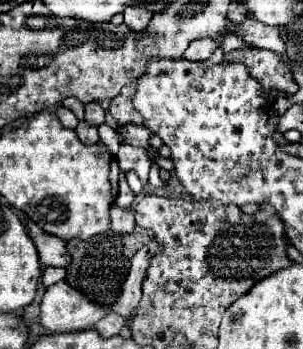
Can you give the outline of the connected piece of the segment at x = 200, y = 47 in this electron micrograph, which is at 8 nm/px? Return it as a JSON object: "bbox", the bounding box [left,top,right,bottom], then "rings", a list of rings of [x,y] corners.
{"bbox":[185,39,217,61],"rings":[[[201,39],[201,41],[195,41],[187,47],[185,55],[187,59],[195,59],[195,61],[201,61],[201,59],[209,59],[211,53],[215,53],[217,49],[217,43],[213,39]]]}

